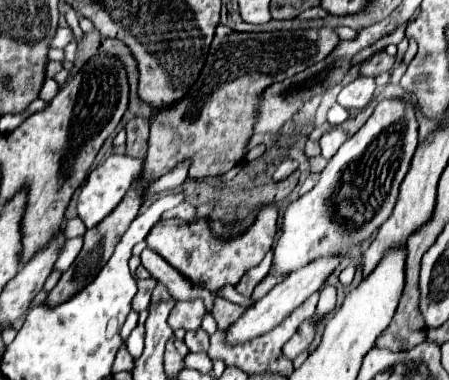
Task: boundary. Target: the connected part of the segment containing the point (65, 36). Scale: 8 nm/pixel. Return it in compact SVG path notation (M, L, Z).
M66 25L66 27L62 27L62 29L54 35L50 47L60 47L60 49L64 49L72 39L74 39L74 31L72 31L70 25Z

